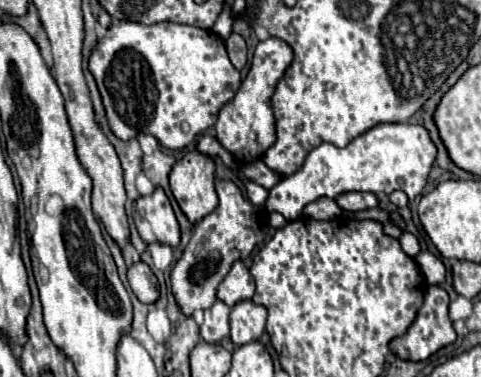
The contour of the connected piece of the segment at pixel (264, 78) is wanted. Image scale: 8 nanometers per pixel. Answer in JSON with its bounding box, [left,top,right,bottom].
[216,38,292,166]

